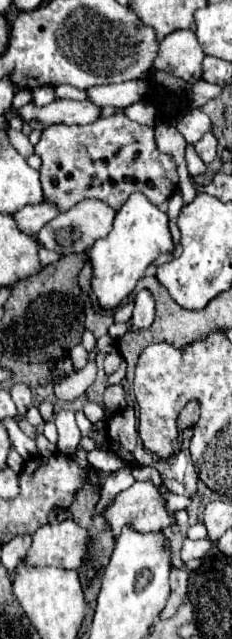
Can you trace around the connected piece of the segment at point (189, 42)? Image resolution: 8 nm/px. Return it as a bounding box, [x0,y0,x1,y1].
[155,31,205,83]

